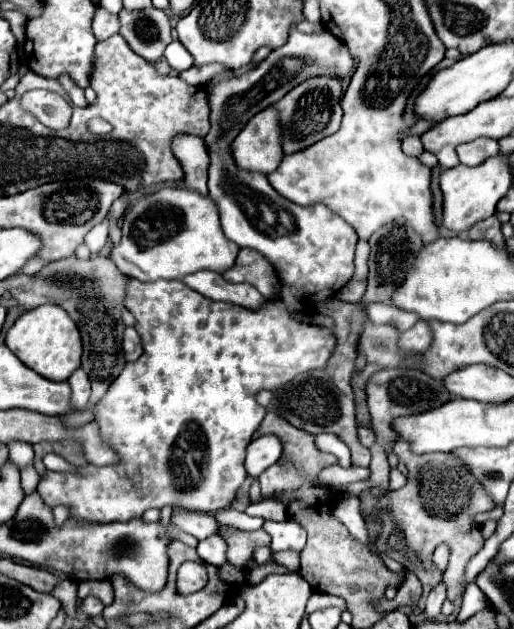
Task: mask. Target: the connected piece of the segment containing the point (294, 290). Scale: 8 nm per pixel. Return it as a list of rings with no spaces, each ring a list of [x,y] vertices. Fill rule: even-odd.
[[[297,28],[291,30],[291,36],[287,40],[285,46],[273,50],[269,54],[267,60],[263,60],[257,68],[245,72],[243,76],[237,76],[233,80],[227,80],[227,82],[221,82],[221,84],[207,84],[209,88],[209,102],[211,102],[211,130],[209,134],[205,136],[205,142],[209,144],[209,156],[211,156],[211,166],[209,166],[209,196],[217,202],[219,206],[219,214],[221,214],[221,226],[223,226],[223,232],[229,240],[237,242],[239,248],[253,248],[257,252],[261,252],[263,256],[269,258],[273,270],[277,272],[279,280],[281,280],[281,290],[279,290],[279,296],[275,300],[267,300],[267,304],[263,304],[261,308],[257,310],[249,310],[249,308],[243,308],[243,306],[233,306],[233,304],[227,304],[227,302],[213,302],[201,294],[187,294],[187,286],[183,282],[177,282],[177,280],[157,280],[157,282],[139,282],[135,278],[129,278],[129,284],[127,284],[127,290],[125,290],[125,308],[135,316],[135,330],[139,332],[141,336],[141,344],[143,344],[143,354],[139,356],[139,360],[127,364],[123,368],[123,372],[117,376],[117,380],[111,384],[109,392],[103,396],[101,404],[97,404],[97,408],[91,408],[95,412],[95,420],[101,428],[101,436],[103,440],[111,440],[109,444],[115,448],[115,452],[121,456],[121,462],[115,464],[115,466],[103,466],[103,468],[97,468],[97,466],[85,466],[85,468],[79,468],[77,476],[69,476],[69,474],[63,474],[63,472],[47,472],[39,486],[37,486],[37,492],[41,494],[41,498],[49,504],[49,506],[59,506],[59,504],[65,504],[65,506],[71,506],[71,516],[75,518],[81,518],[81,520],[89,520],[89,522],[127,522],[127,520],[133,520],[133,518],[141,518],[145,510],[149,508],[163,508],[167,504],[171,506],[179,506],[179,508],[185,508],[185,510],[197,510],[197,512],[217,512],[221,508],[225,508],[233,498],[235,498],[235,492],[237,488],[243,484],[243,480],[247,478],[247,472],[245,472],[245,466],[243,466],[243,460],[245,460],[245,448],[247,444],[251,442],[251,436],[253,432],[259,428],[259,424],[263,422],[265,418],[265,408],[257,404],[257,394],[261,390],[279,390],[283,388],[285,384],[289,384],[295,376],[299,374],[305,374],[305,372],[311,372],[311,370],[323,370],[327,366],[327,360],[331,358],[333,350],[335,350],[335,336],[327,330],[327,328],[313,328],[313,326],[305,326],[303,322],[295,320],[293,316],[295,314],[305,314],[301,310],[305,310],[305,298],[331,298],[333,294],[337,294],[353,276],[353,256],[355,256],[355,244],[357,244],[357,232],[353,232],[353,228],[349,224],[345,224],[345,220],[341,220],[341,216],[333,216],[333,212],[329,212],[329,208],[325,208],[323,204],[315,204],[315,206],[299,206],[299,204],[293,204],[291,200],[285,200],[281,194],[277,194],[273,190],[273,186],[269,184],[269,180],[265,176],[261,176],[259,172],[245,172],[241,168],[237,168],[233,156],[231,156],[231,142],[235,140],[235,136],[241,132],[241,128],[261,110],[265,110],[267,106],[275,104],[277,100],[281,100],[281,96],[285,96],[289,90],[293,90],[295,86],[299,86],[301,82],[309,80],[309,78],[317,78],[317,76],[333,76],[337,80],[343,80],[351,68],[353,68],[355,60],[353,56],[349,54],[347,46],[343,42],[339,42],[335,36],[329,34],[329,42],[317,34],[303,34],[299,32]],[[287,58],[303,58],[305,60],[305,66],[301,68],[301,72],[287,72],[283,62]]]

